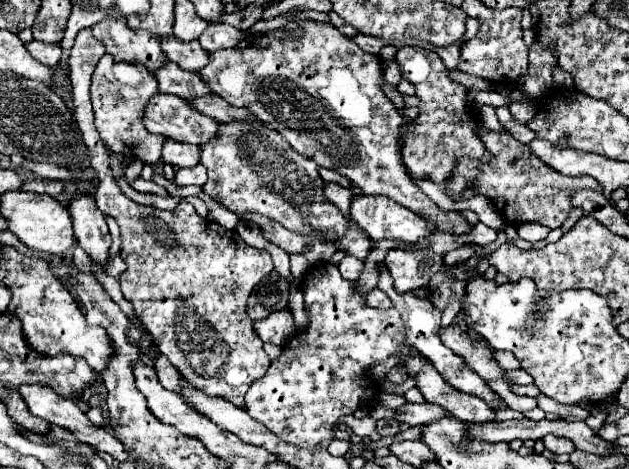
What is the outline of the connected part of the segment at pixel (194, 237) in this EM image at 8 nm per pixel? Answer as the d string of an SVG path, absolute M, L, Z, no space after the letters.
M81 29L81 31L79 31L79 37L75 39L75 45L73 45L73 49L71 49L69 65L71 65L71 85L73 85L73 111L75 111L75 119L77 119L77 123L79 123L81 133L83 133L83 141L87 143L87 147L89 147L89 151L91 151L91 157L93 157L93 159L91 159L91 167L93 167L93 171L95 171L97 177L99 177L99 187L97 187L95 201L97 201L97 207L101 209L101 213L111 215L111 217L119 223L119 227L121 227L121 241L123 241L123 243L121 243L121 259L127 263L125 273L121 273L121 277L119 277L119 281L121 281L121 293L123 293L123 297L125 297L127 301L133 303L135 315L145 323L145 327L147 327L147 331L153 335L159 351L167 355L167 359L171 361L171 365L173 365L187 381L191 381L193 385L197 385L197 389L205 391L207 395L219 395L219 397L231 401L233 405L243 407L243 405L245 405L245 403L243 403L243 395L247 393L249 385L251 385L257 377L263 377L265 371L269 369L269 363L271 363L271 357L263 351L263 341L259 339L259 335L257 335L257 331L255 331L255 323L253 323L253 321L249 319L249 315L245 313L245 303L247 303L249 293L253 291L253 287L255 287L269 271L273 271L271 255L265 253L265 251L253 249L251 245L247 245L247 243L237 235L237 231L227 231L227 229L223 229L223 227L221 227L219 223L215 223L215 221L199 219L199 215L195 213L195 209L193 209L191 203L181 203L181 205L177 205L173 211L159 211L159 209L153 209L153 207L147 207L147 205L139 205L139 203L127 199L127 197L121 193L119 185L115 183L115 179L111 177L111 171L109 171L109 155L105 153L105 149L101 149L103 143L101 143L99 133L97 133L97 129L95 129L95 125L93 125L93 109L91 109L91 99L89 99L91 73L93 73L97 61L99 61L103 55L105 55L105 49L103 49L103 45L91 35L91 29Z

